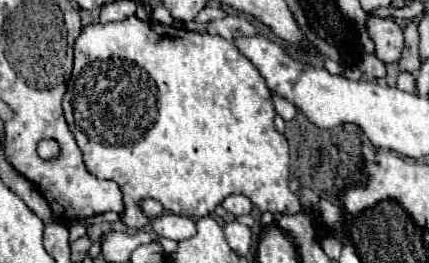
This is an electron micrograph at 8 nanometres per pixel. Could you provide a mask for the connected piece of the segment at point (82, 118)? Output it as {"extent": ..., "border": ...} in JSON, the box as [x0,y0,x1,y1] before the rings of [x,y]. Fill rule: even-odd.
{"extent":[63,16,301,230],"border":[[[137,16],[127,18],[123,22],[109,22],[109,24],[91,24],[87,28],[81,30],[79,38],[75,40],[75,66],[73,66],[73,74],[71,80],[67,84],[67,92],[63,96],[63,112],[65,112],[65,120],[69,130],[73,132],[79,150],[83,152],[83,162],[87,166],[87,170],[97,176],[97,178],[107,178],[113,180],[121,186],[123,192],[123,204],[125,210],[121,212],[121,222],[129,228],[141,230],[143,226],[147,226],[149,218],[139,210],[139,202],[145,198],[153,198],[157,202],[161,202],[161,206],[167,212],[173,214],[185,214],[185,216],[193,216],[193,218],[203,218],[213,214],[213,210],[231,194],[243,194],[247,196],[253,206],[259,212],[279,212],[279,214],[297,214],[301,210],[299,198],[289,190],[289,144],[287,138],[275,130],[275,108],[273,108],[273,96],[271,90],[265,84],[265,78],[261,76],[261,72],[243,56],[237,52],[237,48],[233,46],[233,42],[221,38],[221,36],[211,36],[211,34],[199,34],[199,32],[191,32],[185,28],[175,28],[175,26],[163,26],[163,24],[149,24],[149,22],[141,22]]]}

